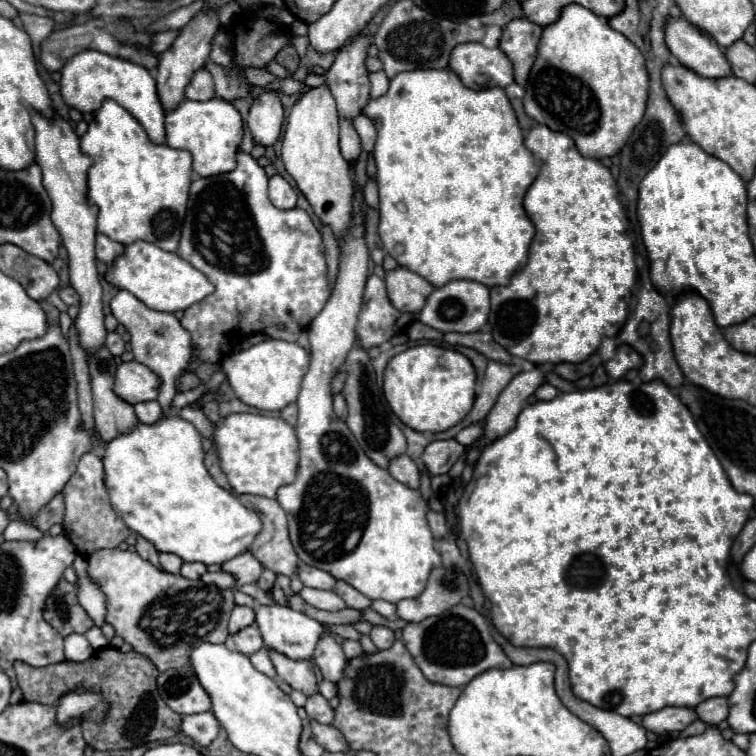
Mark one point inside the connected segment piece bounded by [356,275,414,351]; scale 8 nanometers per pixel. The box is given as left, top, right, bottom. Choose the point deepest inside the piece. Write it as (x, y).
(379, 321)

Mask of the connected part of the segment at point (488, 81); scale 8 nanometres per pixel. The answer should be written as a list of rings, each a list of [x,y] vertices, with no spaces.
[[[482,43],[456,45],[450,53],[448,67],[470,89],[506,87],[514,83],[510,59],[498,47],[490,49]]]

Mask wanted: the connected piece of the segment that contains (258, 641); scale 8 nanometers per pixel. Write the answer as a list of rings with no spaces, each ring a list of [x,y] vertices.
[[[248,625],[248,627],[240,629],[238,633],[230,635],[230,639],[234,641],[236,649],[238,649],[240,653],[244,653],[244,655],[252,655],[252,653],[256,653],[258,649],[264,647],[262,635],[260,635],[260,631],[258,631],[256,625]]]

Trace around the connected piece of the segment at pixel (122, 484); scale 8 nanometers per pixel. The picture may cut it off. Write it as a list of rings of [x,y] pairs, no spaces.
[[[180,415],[162,417],[152,425],[136,423],[132,431],[106,443],[102,461],[106,471],[104,485],[108,489],[112,509],[130,531],[150,541],[160,553],[176,553],[184,561],[200,561],[204,565],[222,565],[244,553],[260,531],[260,517],[252,509],[246,509],[230,491],[218,487],[208,475],[204,467],[202,435]]]

